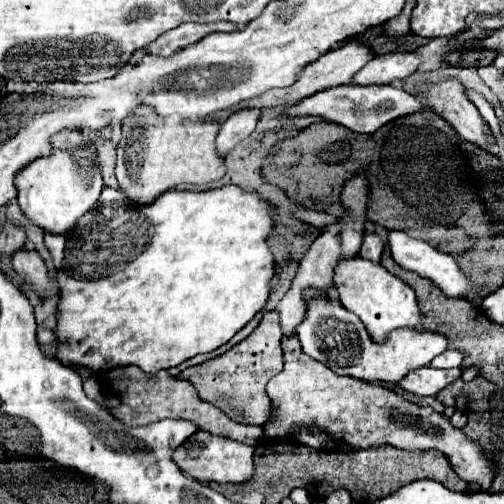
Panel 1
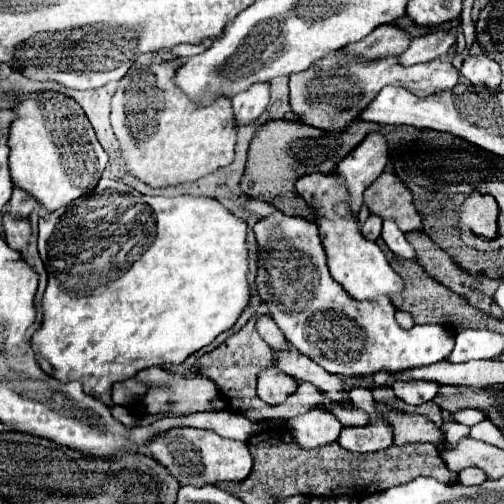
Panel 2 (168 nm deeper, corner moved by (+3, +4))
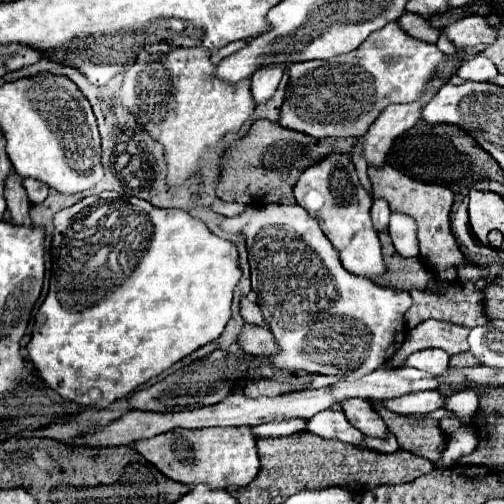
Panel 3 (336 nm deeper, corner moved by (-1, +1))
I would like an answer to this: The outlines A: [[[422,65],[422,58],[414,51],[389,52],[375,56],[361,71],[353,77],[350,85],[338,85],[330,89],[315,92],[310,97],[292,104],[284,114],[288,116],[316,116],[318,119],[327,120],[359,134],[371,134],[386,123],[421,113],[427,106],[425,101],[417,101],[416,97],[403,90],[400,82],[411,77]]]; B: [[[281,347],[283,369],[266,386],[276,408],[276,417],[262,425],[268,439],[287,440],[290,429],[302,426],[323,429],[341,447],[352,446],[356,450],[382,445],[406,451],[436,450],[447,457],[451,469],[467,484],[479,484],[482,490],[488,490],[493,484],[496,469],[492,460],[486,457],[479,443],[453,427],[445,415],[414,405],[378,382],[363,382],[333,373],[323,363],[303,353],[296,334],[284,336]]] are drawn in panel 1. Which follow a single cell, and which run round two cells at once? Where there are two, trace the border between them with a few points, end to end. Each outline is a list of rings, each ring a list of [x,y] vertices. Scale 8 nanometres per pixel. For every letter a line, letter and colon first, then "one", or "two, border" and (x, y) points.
A: two, border (352, 84), (393, 83), (398, 85)
B: one

